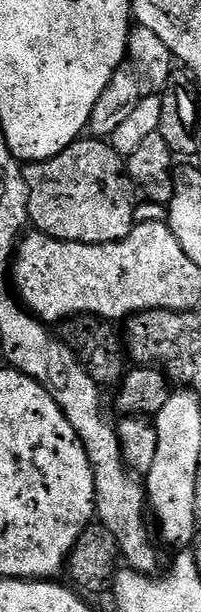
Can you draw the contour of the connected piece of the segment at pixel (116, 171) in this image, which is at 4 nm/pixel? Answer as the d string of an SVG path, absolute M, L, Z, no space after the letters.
M77 139L71 147L50 160L24 165L29 187L29 219L36 231L56 240L114 244L131 234L138 197L129 178L126 157L120 156L112 143L104 139L85 139Z

